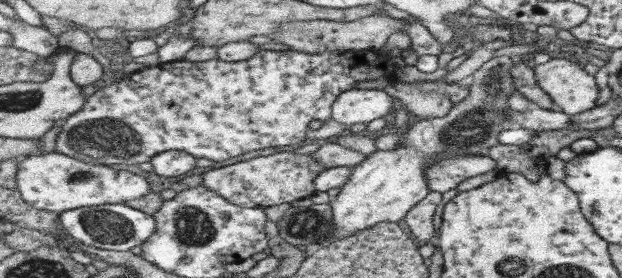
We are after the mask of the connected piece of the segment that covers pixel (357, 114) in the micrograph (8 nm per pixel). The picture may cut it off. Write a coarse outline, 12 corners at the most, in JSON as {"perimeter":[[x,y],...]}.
{"perimeter":[[351,89],[332,118],[347,127],[390,120],[397,100],[383,89]]}

